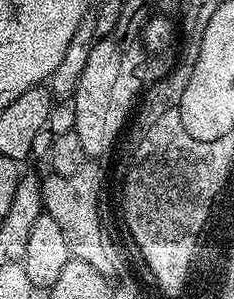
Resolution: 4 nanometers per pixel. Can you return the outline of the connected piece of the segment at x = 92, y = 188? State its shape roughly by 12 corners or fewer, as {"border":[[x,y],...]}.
{"border":[[89,169],[41,180],[42,206],[73,258],[114,281],[122,255]]}

